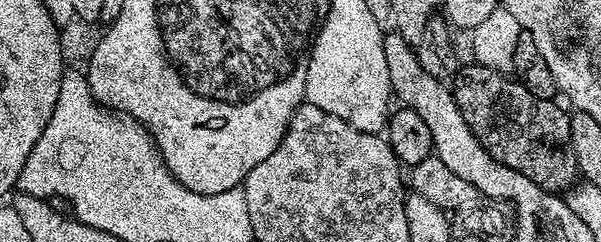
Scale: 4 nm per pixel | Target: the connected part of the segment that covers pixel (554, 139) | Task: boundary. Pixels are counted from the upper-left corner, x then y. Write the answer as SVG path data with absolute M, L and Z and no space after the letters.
M477 63L469 64L459 68L450 88L455 103L475 137L492 158L504 163L504 167L512 167L512 171L520 171L520 175L528 175L532 183L536 183L546 192L561 194L569 190L579 180L580 174L575 152L572 151L571 121L567 110L564 111L555 100L548 101L532 95L516 79L509 76L506 78L506 75L497 69Z

